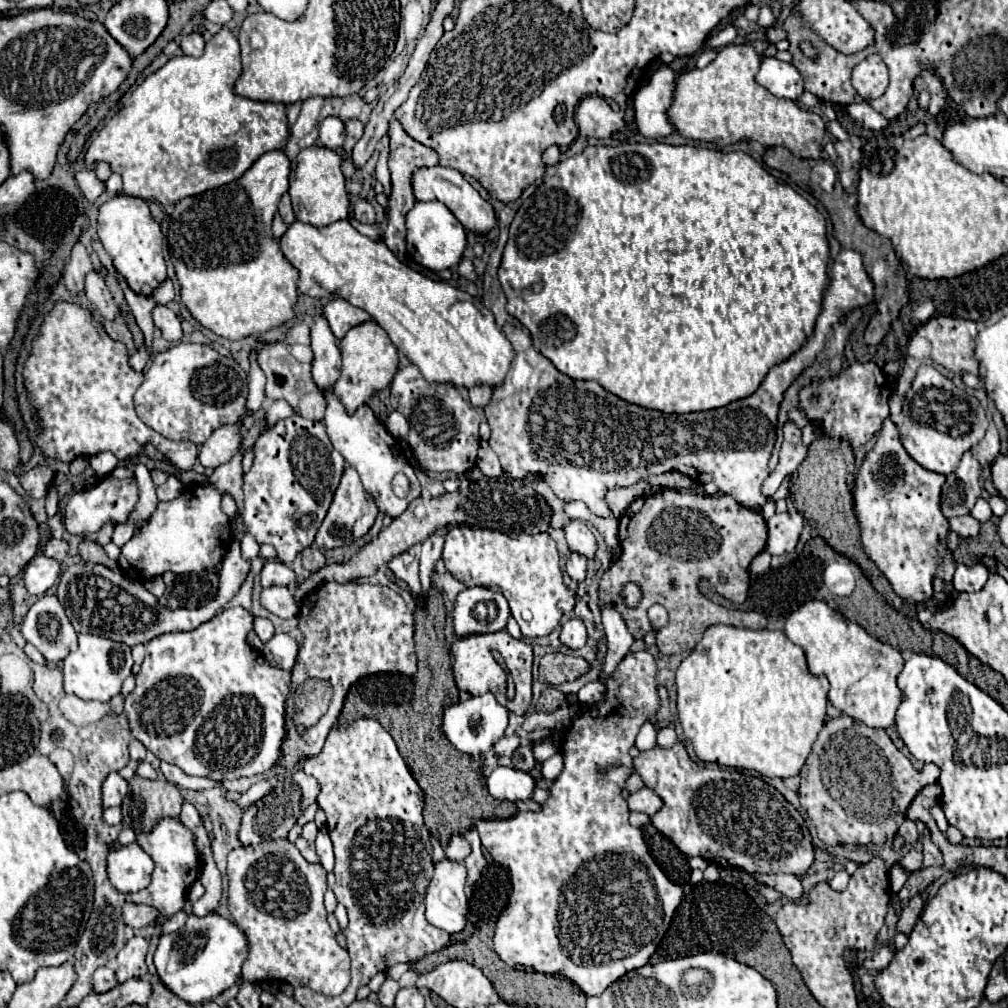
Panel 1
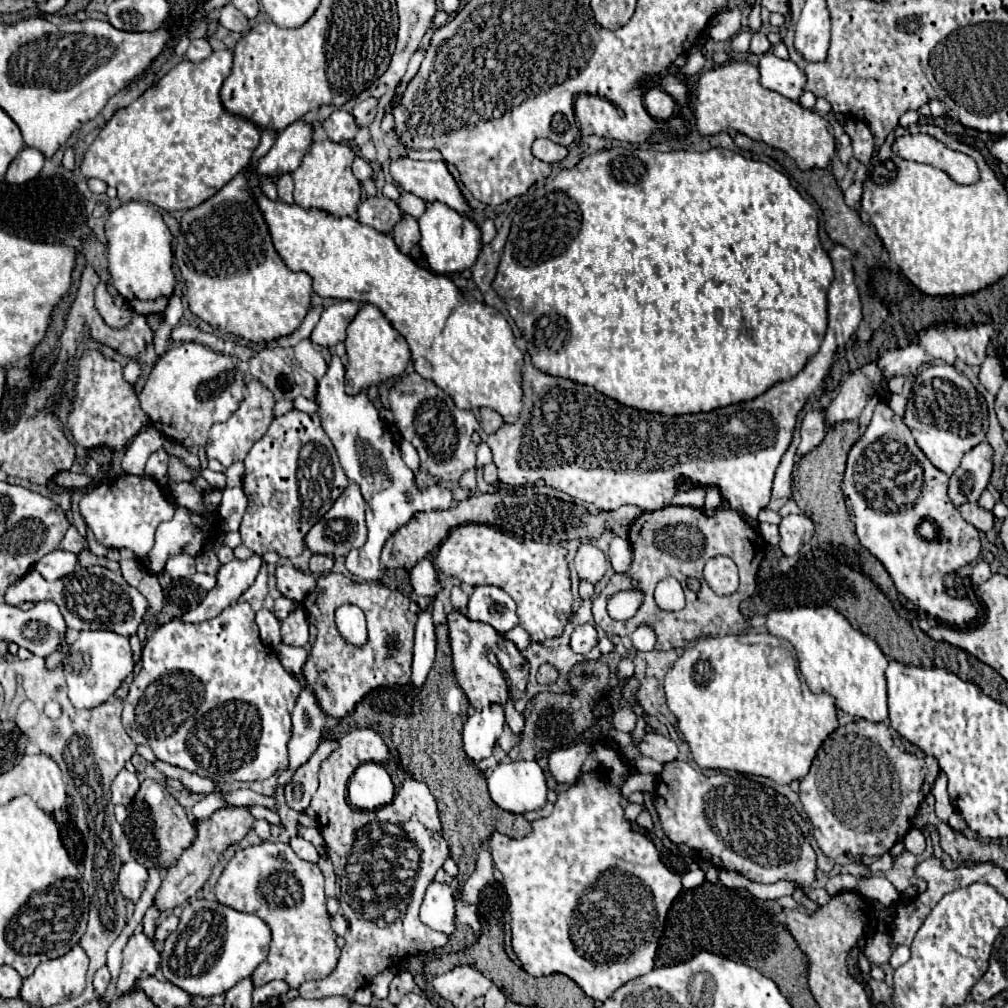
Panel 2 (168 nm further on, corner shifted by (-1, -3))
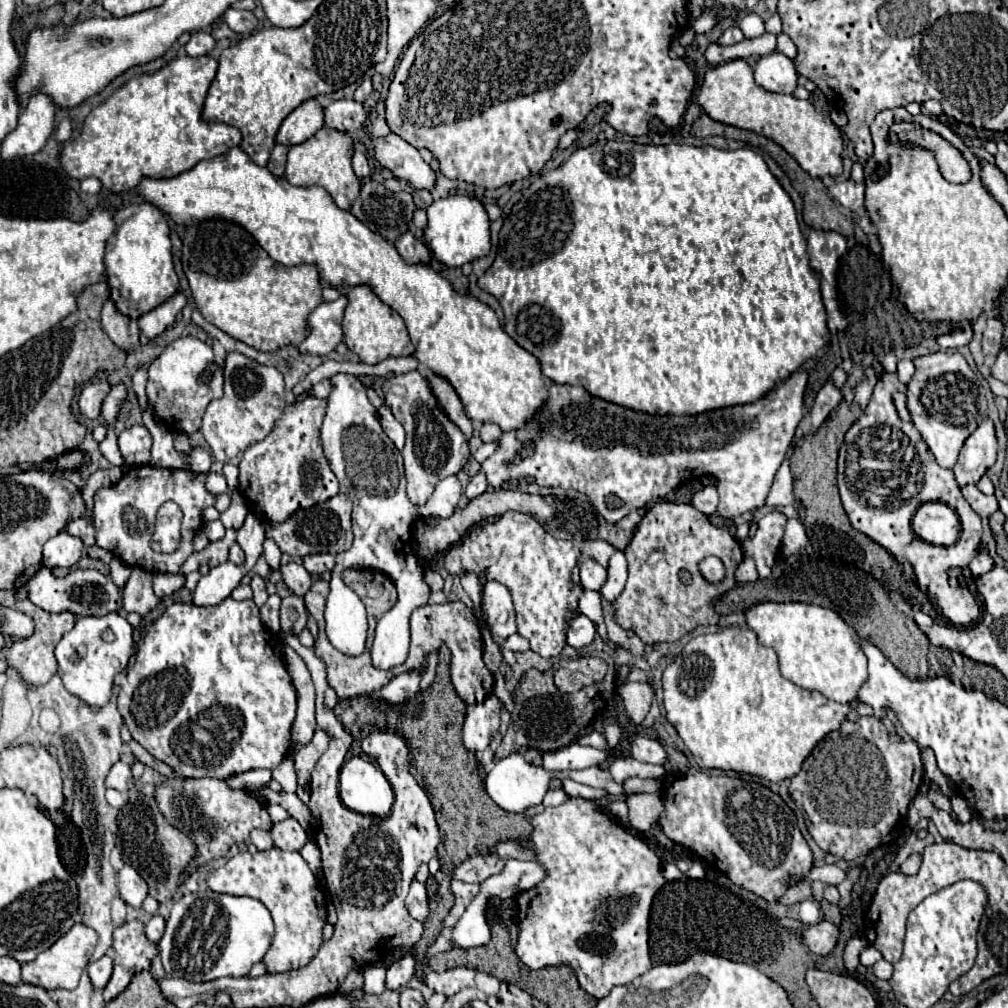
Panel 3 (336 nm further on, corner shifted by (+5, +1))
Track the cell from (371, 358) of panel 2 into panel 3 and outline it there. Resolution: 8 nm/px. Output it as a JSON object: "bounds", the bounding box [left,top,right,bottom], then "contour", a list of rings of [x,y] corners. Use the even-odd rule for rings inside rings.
{"bounds":[343,284,415,364],"contour":[[[367,284],[351,288],[347,292],[347,298],[349,298],[349,304],[347,304],[345,316],[343,316],[345,344],[351,352],[359,354],[359,358],[363,362],[377,364],[389,356],[411,356],[415,352],[415,346],[409,340],[403,318],[393,308],[383,304]]]}

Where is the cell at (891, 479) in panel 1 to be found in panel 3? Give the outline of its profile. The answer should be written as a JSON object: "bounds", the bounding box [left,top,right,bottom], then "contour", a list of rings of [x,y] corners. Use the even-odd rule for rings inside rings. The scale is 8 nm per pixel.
{"bounds":[837,372,983,626],"contour":[[[883,372],[861,418],[845,434],[845,442],[839,448],[837,472],[841,502],[855,530],[867,534],[871,540],[887,548],[897,562],[909,562],[915,570],[917,584],[937,600],[937,608],[943,612],[943,616],[957,626],[967,626],[979,618],[979,604],[976,596],[967,588],[963,590],[949,585],[947,570],[953,566],[967,566],[977,554],[983,534],[981,518],[973,512],[969,502],[965,502],[953,470],[941,468],[915,426],[897,416],[893,392],[901,388],[899,384],[897,374]],[[925,502],[945,502],[959,514],[963,528],[959,540],[952,546],[929,544],[913,534],[909,520]]]}

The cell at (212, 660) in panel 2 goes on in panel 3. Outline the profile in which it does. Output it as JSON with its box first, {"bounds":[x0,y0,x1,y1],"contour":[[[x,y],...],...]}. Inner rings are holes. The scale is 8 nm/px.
{"bounds":[117,598,297,780],"contour":[[[225,598],[217,606],[195,606],[195,604],[183,604],[183,602],[171,604],[163,612],[163,616],[153,622],[153,626],[147,630],[147,634],[137,644],[135,664],[127,672],[127,682],[121,686],[117,702],[119,702],[119,712],[129,728],[131,736],[151,756],[155,756],[157,760],[163,760],[167,766],[171,766],[175,770],[177,776],[183,776],[183,778],[211,776],[211,778],[225,780],[233,774],[255,770],[255,768],[273,770],[291,752],[291,742],[293,742],[291,740],[291,726],[293,726],[295,712],[297,712],[297,692],[295,692],[295,686],[289,678],[289,672],[285,670],[283,660],[281,660],[281,638],[277,634],[269,634],[269,630],[265,630],[263,622],[259,618],[259,608],[255,606],[253,600],[237,602],[233,598]]]}

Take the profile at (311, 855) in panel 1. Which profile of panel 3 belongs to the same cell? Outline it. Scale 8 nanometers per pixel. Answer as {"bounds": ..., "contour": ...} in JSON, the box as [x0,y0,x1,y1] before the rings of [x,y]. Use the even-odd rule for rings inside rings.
{"bounds":[271,816,309,850],"contour":[[[291,816],[287,820],[283,820],[283,822],[273,824],[271,836],[273,836],[275,846],[281,848],[281,850],[301,850],[301,846],[309,840],[307,832]]]}

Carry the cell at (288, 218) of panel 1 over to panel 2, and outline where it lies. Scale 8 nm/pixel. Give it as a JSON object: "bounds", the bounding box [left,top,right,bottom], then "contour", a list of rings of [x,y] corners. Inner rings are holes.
{"bounds":[277,174,293,204],"contour":[[[285,174],[277,180],[277,192],[279,192],[281,202],[287,202],[287,204],[293,202],[293,178],[291,178],[291,174]]]}

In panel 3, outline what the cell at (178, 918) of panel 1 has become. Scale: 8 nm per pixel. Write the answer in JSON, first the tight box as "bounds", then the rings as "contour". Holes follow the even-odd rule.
{"bounds":[147,914,165,944],"contour":[[[155,914],[155,916],[149,920],[149,924],[147,924],[147,938],[157,944],[157,942],[161,940],[163,932],[165,932],[165,920],[163,920],[163,916]]]}

